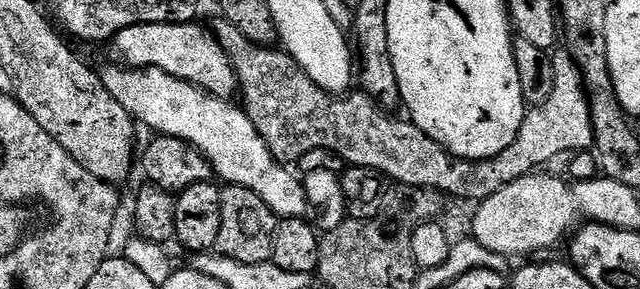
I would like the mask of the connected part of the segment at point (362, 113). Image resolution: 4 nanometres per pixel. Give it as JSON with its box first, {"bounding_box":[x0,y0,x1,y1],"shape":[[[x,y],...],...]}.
{"bounding_box":[214,20,593,204],"shape":[[[223,20],[217,22],[214,37],[236,70],[238,94],[244,97],[242,108],[250,116],[254,128],[258,128],[262,140],[266,140],[277,162],[296,164],[306,152],[322,148],[337,154],[348,166],[377,170],[401,186],[436,190],[449,199],[461,198],[464,202],[479,204],[494,196],[494,192],[502,192],[506,184],[514,184],[514,180],[522,180],[527,174],[547,167],[544,165],[554,161],[559,154],[593,149],[588,94],[567,49],[557,49],[551,55],[554,92],[550,92],[546,104],[533,106],[525,113],[514,144],[510,144],[506,152],[498,152],[498,156],[471,162],[453,158],[413,122],[392,118],[396,116],[380,109],[363,92],[348,92],[343,96],[328,94],[283,49],[256,46],[246,40],[234,24]]]}

